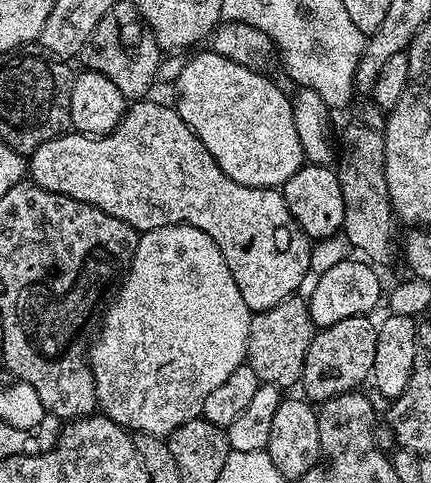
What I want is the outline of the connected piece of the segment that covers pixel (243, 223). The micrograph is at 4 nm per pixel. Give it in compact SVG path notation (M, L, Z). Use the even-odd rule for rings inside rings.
M145 98L127 105L124 116L120 120L119 126L113 132L107 132L104 136L81 136L79 132L72 130L62 136L55 136L50 142L38 146L38 150L30 153L30 180L31 183L45 188L51 192L57 192L63 196L74 198L78 202L86 202L122 222L126 222L137 233L149 232L155 228L161 228L164 224L189 224L198 230L202 230L222 250L222 258L226 258L226 266L230 266L230 274L234 274L234 282L238 282L238 290L246 302L246 306L252 309L253 313L265 312L267 308L278 306L278 302L287 300L288 297L297 295L301 291L300 283L304 280L304 275L309 275L311 266L312 244L310 238L298 226L298 222L290 214L290 210L284 201L283 191L275 187L251 188L248 185L240 185L238 182L222 172L218 163L206 150L203 142L192 132L190 126L182 120L176 112L175 107L164 104L155 104L152 98Z

